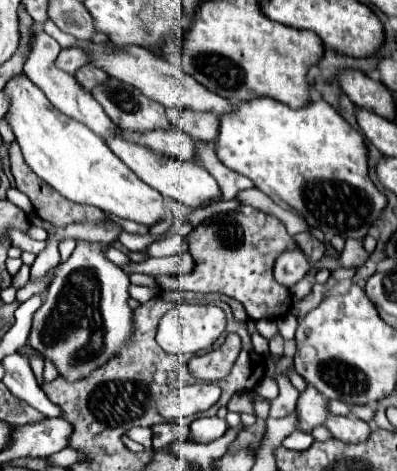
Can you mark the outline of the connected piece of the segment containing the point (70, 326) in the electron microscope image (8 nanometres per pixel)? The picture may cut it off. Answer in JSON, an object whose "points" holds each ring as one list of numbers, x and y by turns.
{"points":[[77,241,73,255,53,269,47,299,33,315,29,345,55,365,59,377,71,383,89,377,133,341,129,285,127,273,103,257,99,243]]}

